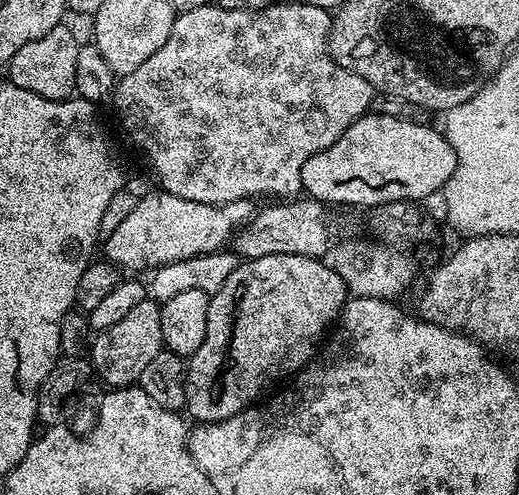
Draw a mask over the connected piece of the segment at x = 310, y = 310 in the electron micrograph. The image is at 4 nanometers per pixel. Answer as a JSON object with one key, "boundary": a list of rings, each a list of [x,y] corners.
{"boundary":[[[265,255],[244,260],[225,279],[216,293],[210,294],[209,323],[205,323],[205,339],[186,362],[185,406],[196,422],[224,421],[250,409],[274,381],[290,378],[316,356],[315,344],[339,320],[349,300],[349,290],[326,260],[305,255]]]}

